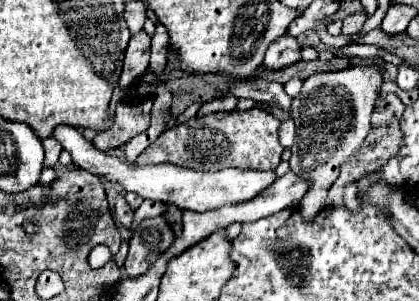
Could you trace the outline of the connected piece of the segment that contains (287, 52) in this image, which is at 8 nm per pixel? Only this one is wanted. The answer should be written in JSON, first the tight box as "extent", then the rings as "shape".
{"extent":[263,36,301,68],"shape":[[[281,36],[275,42],[271,42],[269,46],[271,48],[267,48],[265,60],[263,60],[263,64],[269,68],[285,68],[285,66],[289,66],[301,58],[299,56],[301,46],[291,36]]]}

